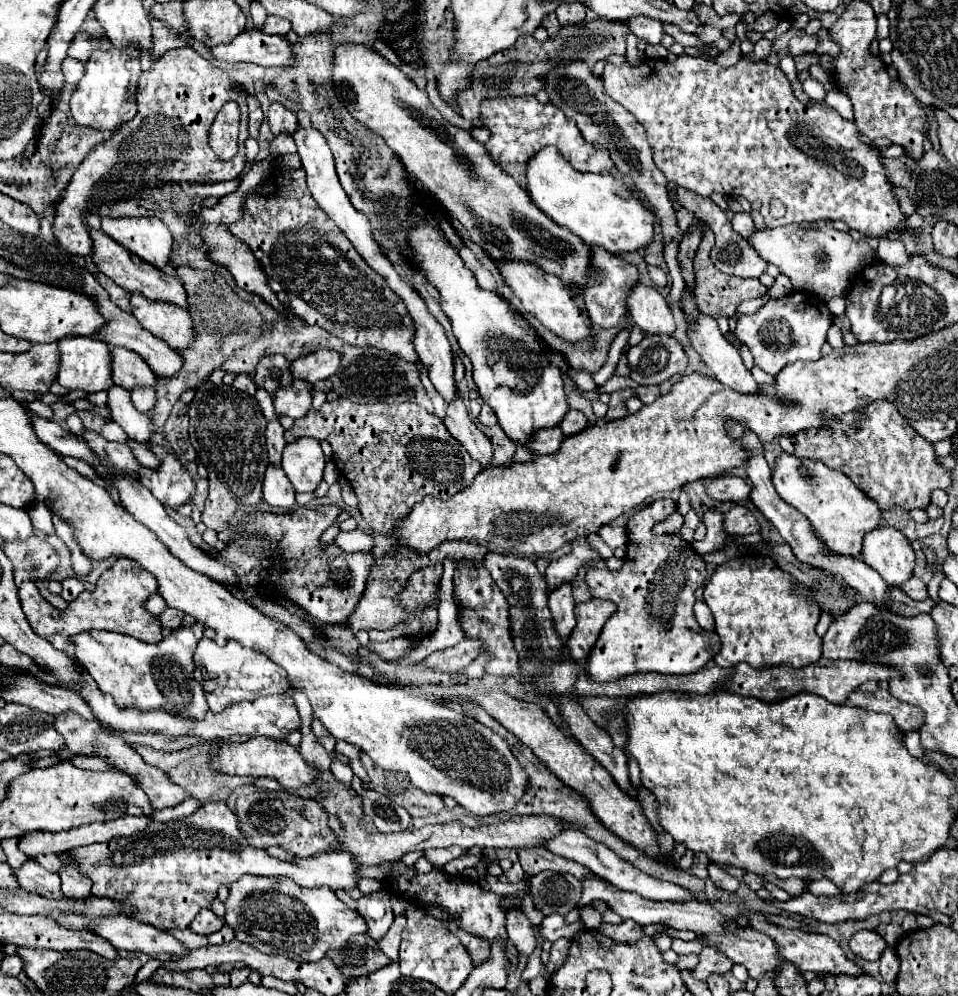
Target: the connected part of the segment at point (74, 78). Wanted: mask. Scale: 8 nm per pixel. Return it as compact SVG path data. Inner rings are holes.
M66 57L62 61L62 73L64 73L64 79L72 85L76 85L84 73L84 63L80 63L78 59L72 59L72 57Z

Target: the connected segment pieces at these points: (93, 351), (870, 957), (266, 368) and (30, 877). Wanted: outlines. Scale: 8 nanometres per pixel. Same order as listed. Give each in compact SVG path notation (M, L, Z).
M66 337L64 341L58 341L60 347L60 371L58 371L58 383L72 391L72 389L84 389L88 393L94 391L106 391L112 383L112 351L104 341L98 341L94 337Z
M858 931L850 939L850 951L864 961L878 961L884 949L886 941L876 931Z
M270 355L270 357L260 359L254 373L254 383L260 389L266 389L270 395L274 395L280 385L292 383L290 361L286 361L286 357L282 355Z
M26 859L20 869L14 869L14 877L28 891L36 891L44 897L64 897L60 891L60 877L34 859Z

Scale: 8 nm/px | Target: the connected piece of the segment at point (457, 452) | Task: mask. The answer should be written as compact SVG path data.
M340 397L332 403L324 403L320 411L310 409L308 415L296 419L284 435L288 443L300 437L312 437L326 439L332 445L338 471L348 479L354 493L358 495L358 509L362 513L362 519L372 533L382 535L388 535L392 531L392 525L396 525L396 517L404 517L404 513L408 513L408 509L412 509L416 501L422 501L422 497L434 495L438 499L448 499L454 493L466 489L480 471L480 465L476 465L476 461L472 461L472 457L468 457L468 453L460 449L460 443L448 433L446 425L436 415L430 415L426 409L420 409L420 405L412 403L358 405Z

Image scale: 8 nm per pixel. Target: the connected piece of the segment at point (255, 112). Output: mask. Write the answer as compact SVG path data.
M250 95L250 137L258 137L258 127L260 127L260 121L264 119L264 113L260 109L260 103L254 95Z

